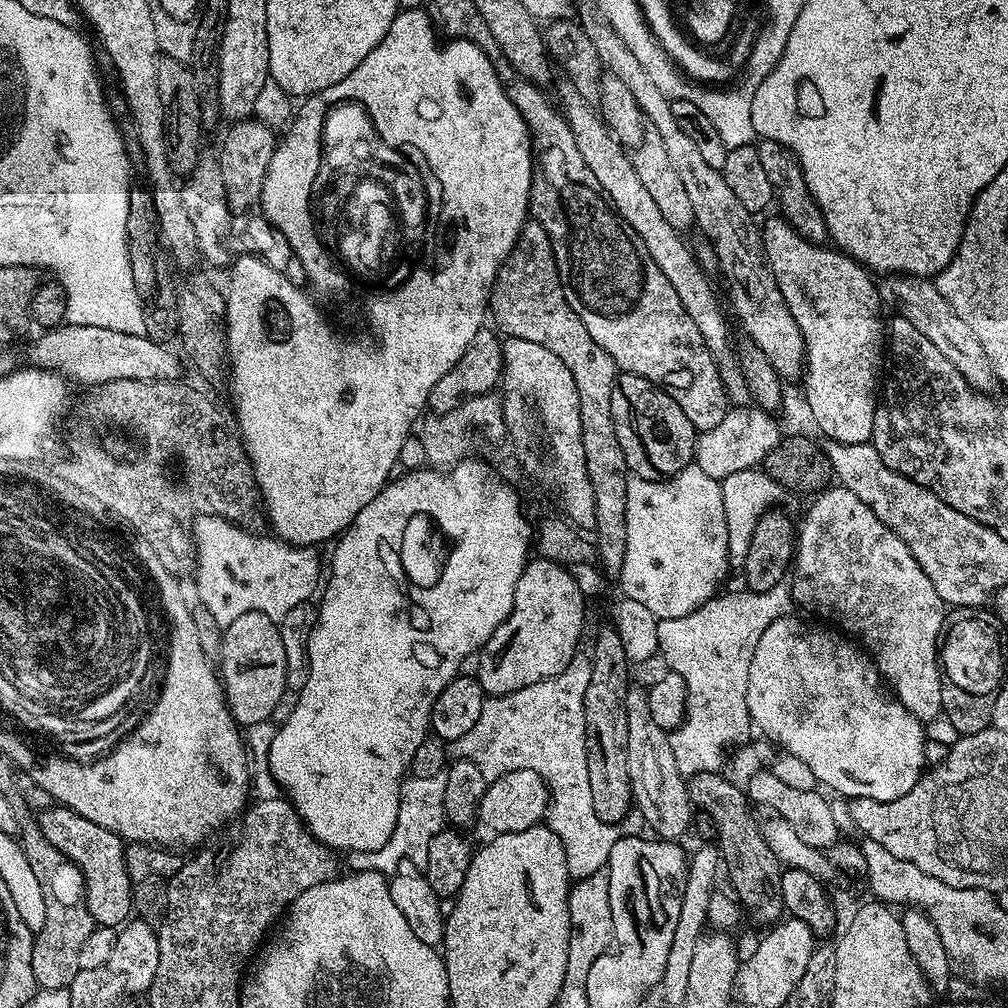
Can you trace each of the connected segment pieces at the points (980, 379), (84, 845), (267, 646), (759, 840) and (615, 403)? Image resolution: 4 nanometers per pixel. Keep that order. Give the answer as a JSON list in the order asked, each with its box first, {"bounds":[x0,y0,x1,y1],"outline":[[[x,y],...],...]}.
[{"bounds":[877,274,996,394],"outline":[[[888,274],[877,283],[877,288],[881,301],[885,305],[894,303],[898,310],[897,315],[910,322],[918,334],[925,335],[943,357],[954,365],[970,387],[985,394],[993,391],[996,379],[988,359],[984,356],[981,343],[974,335],[974,330],[954,313],[953,308],[938,292],[936,284],[931,279]]]},{"bounds":[38,806,134,929],"outline":[[[53,806],[41,811],[38,819],[47,841],[56,846],[83,874],[87,892],[85,904],[95,923],[102,928],[119,929],[133,915],[134,881],[130,874],[126,874],[125,841],[121,840],[117,832],[106,830],[106,826],[98,826],[90,822],[90,818],[82,818],[82,814],[73,808]]]},{"bounds":[218,611,288,727],"outline":[[[250,611],[247,614],[242,614],[241,617],[236,618],[234,622],[225,625],[221,635],[221,645],[218,649],[218,655],[220,655],[220,664],[218,660],[218,666],[220,669],[220,676],[224,685],[225,696],[228,699],[228,708],[232,712],[232,716],[235,717],[237,723],[243,727],[250,725],[256,725],[260,721],[271,719],[274,714],[274,710],[277,708],[280,700],[284,696],[284,692],[287,693],[287,680],[288,680],[288,667],[286,666],[286,656],[282,645],[282,638],[280,634],[279,625],[272,619],[268,618],[266,614],[261,614],[257,611]]]},{"bounds":[687,771,785,926],"outline":[[[723,771],[707,772],[706,774],[694,774],[687,777],[688,797],[692,803],[693,809],[705,812],[712,819],[712,824],[716,827],[715,839],[718,841],[720,850],[720,858],[723,867],[728,872],[728,880],[732,883],[735,899],[738,901],[741,909],[745,913],[748,912],[763,926],[771,926],[785,915],[785,908],[782,898],[782,865],[780,859],[774,854],[774,850],[770,850],[770,842],[766,842],[764,830],[761,821],[756,821],[753,805],[750,803],[747,791],[743,787],[740,788],[732,780],[724,777]]]},{"bounds":[610,372,696,480],"outline":[[[620,372],[610,390],[610,414],[614,418],[614,434],[618,434],[618,446],[622,446],[632,476],[643,480],[667,480],[693,463],[696,428],[690,418],[682,414],[682,406],[657,384],[632,372]]]}]

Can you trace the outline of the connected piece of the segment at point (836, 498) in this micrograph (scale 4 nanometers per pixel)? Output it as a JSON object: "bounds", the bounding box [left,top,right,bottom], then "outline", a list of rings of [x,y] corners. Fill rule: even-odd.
{"bounds":[791,486,946,722],"outline":[[[829,486],[815,497],[816,500],[808,508],[808,513],[804,516],[804,521],[798,524],[798,535],[796,537],[796,546],[794,549],[794,576],[796,572],[796,581],[791,581],[792,599],[797,605],[800,604],[804,608],[813,608],[820,616],[825,616],[828,620],[833,620],[837,624],[835,627],[841,633],[852,634],[848,632],[860,632],[863,647],[866,649],[876,668],[885,681],[890,682],[891,691],[896,699],[902,702],[902,706],[906,706],[906,710],[910,710],[910,714],[914,714],[921,722],[929,722],[935,716],[941,715],[940,707],[942,706],[942,690],[945,681],[942,679],[942,660],[938,655],[936,657],[936,639],[939,641],[942,636],[942,629],[946,624],[946,605],[944,601],[938,598],[938,590],[934,590],[934,585],[930,582],[930,578],[926,578],[926,574],[922,570],[922,566],[918,566],[918,562],[914,562],[914,554],[910,554],[910,550],[902,538],[898,538],[898,534],[894,534],[886,527],[882,521],[876,517],[874,510],[870,510],[870,506],[866,506],[866,502],[862,502],[862,498],[854,498],[854,494],[850,494],[850,490],[839,486]]]}

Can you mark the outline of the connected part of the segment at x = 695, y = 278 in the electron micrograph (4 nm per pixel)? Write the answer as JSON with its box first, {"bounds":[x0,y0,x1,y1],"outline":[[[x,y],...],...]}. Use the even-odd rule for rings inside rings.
{"bounds":[555,78,752,405],"outline":[[[566,78],[561,79],[561,84],[556,88],[556,96],[555,99],[574,134],[578,154],[582,154],[582,162],[586,162],[594,178],[598,178],[602,190],[606,190],[606,194],[612,199],[612,207],[615,208],[617,214],[626,222],[630,222],[630,226],[634,226],[650,258],[654,258],[658,270],[666,274],[670,286],[674,286],[674,294],[678,294],[678,298],[682,301],[686,314],[690,314],[694,326],[698,326],[698,331],[706,342],[706,350],[710,350],[710,358],[714,358],[714,366],[720,375],[729,405],[747,405],[752,400],[752,395],[746,386],[746,378],[742,378],[737,353],[728,345],[728,328],[724,325],[724,316],[720,310],[716,292],[712,289],[707,274],[704,273],[705,265],[700,262],[695,251],[691,252],[688,249],[687,242],[680,237],[683,235],[670,226],[666,218],[662,218],[662,210],[658,210],[654,198],[650,198],[646,186],[642,186],[641,180],[638,179],[638,170],[634,170],[629,149],[618,142],[618,138],[610,131],[603,117],[593,108],[590,101],[582,98],[582,94],[578,94],[574,82]]]}

